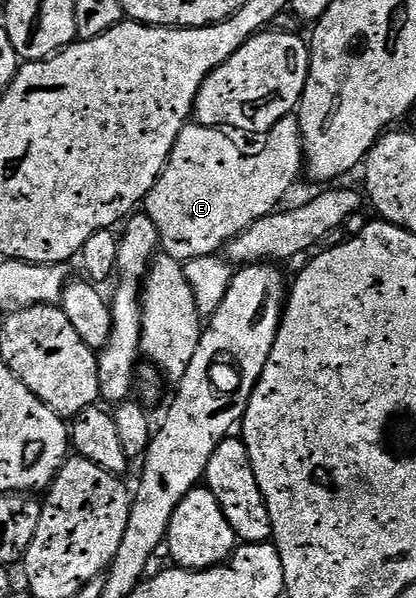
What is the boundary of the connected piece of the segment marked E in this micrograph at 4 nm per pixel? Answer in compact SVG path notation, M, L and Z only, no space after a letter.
M289 116L280 120L265 135L266 143L263 144L262 151L250 154L247 158L242 158L241 148L226 134L230 135L222 128L186 125L172 148L158 183L151 188L145 200L144 212L156 224L159 235L165 241L167 238L170 242L178 242L179 255L186 254L189 250L214 250L221 244L222 238L223 242L234 238L265 214L275 213L279 209L278 201L293 188L298 173L303 173L302 133L297 117Z

